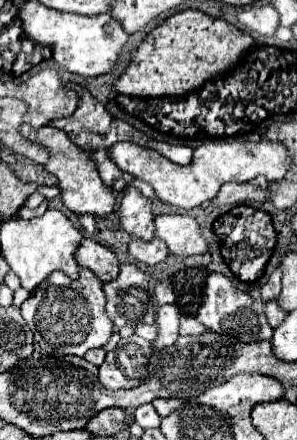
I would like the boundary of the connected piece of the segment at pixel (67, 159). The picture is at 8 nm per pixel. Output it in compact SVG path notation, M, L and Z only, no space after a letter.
M22 125L20 127L20 133L24 139L30 139L32 143L40 143L42 147L46 147L46 151L50 153L50 159L48 163L44 165L44 169L52 175L58 177L58 187L62 191L62 201L64 205L76 213L76 215L82 215L82 213L90 213L94 217L102 217L102 215L108 215L112 213L114 205L116 205L116 195L112 189L108 189L98 171L96 171L96 165L88 159L88 155L84 151L78 151L78 147L66 137L64 131L60 129L54 129L54 127L42 127L42 129L32 129L28 125Z

